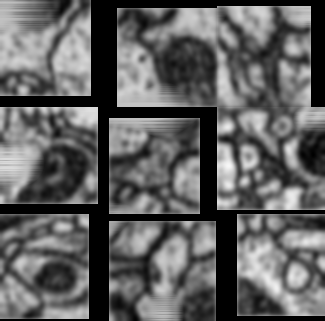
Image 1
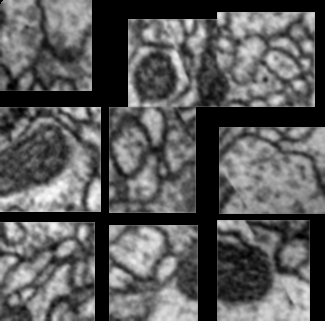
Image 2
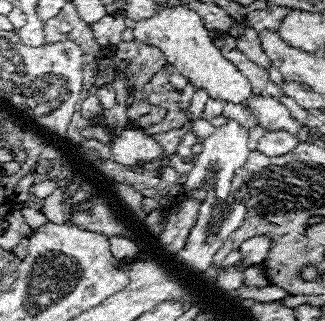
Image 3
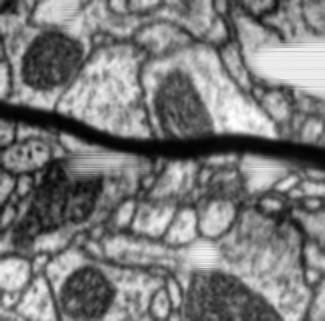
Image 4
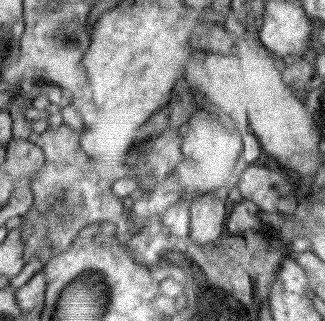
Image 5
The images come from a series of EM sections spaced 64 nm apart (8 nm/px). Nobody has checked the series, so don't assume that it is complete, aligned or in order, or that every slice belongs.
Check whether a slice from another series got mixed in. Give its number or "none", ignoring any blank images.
3

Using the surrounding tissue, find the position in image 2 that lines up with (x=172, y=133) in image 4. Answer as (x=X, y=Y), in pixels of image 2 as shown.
(x=225, y=260)

